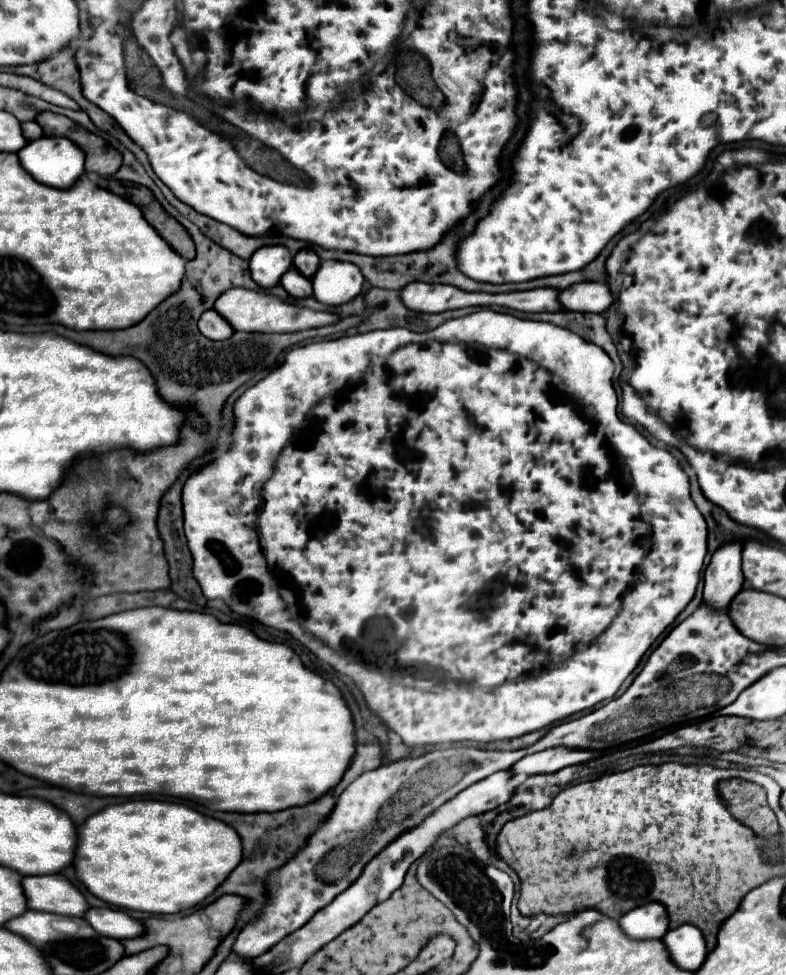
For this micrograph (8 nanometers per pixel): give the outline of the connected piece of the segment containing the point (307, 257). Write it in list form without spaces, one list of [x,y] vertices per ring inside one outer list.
[[[300,250],[294,256],[294,268],[306,278],[312,278],[316,274],[318,266],[320,266],[320,260],[318,260],[316,252],[312,252],[312,250]]]

